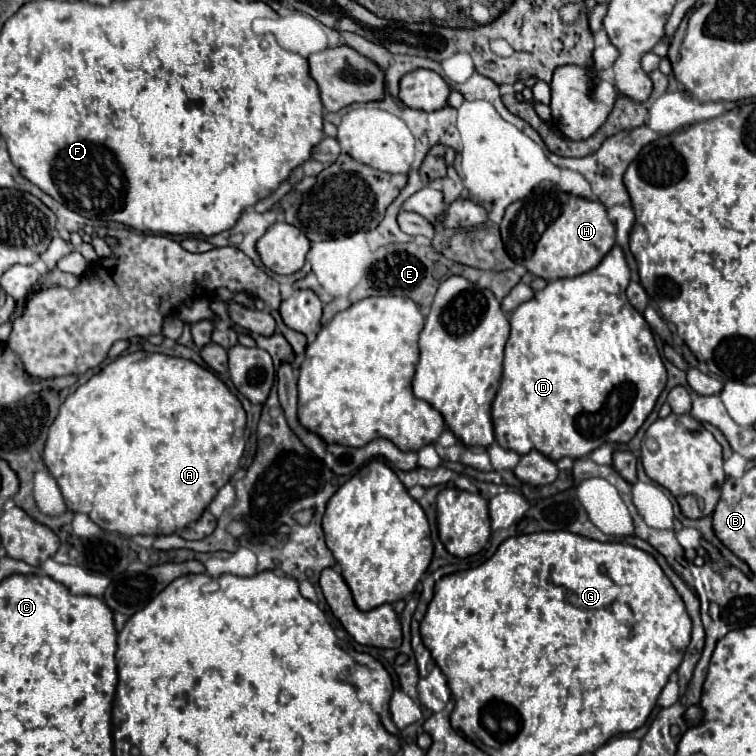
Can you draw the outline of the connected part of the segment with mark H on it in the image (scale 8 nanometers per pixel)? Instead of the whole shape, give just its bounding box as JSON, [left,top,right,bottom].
[500,190,616,280]

